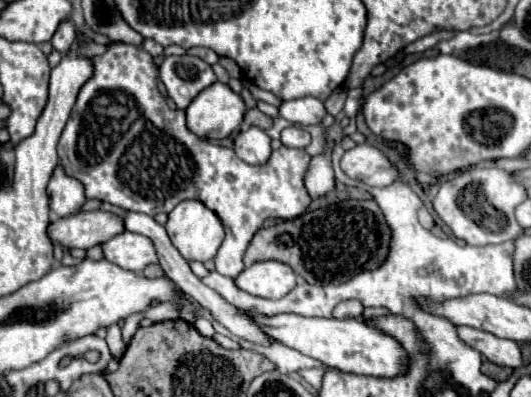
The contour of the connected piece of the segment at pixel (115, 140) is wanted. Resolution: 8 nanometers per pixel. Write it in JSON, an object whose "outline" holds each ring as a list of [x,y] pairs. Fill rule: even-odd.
{"outline":[[[109,42],[107,52],[93,58],[93,76],[79,90],[75,108],[71,110],[59,140],[59,160],[65,164],[69,176],[83,182],[85,194],[89,198],[99,198],[125,210],[155,216],[159,212],[169,214],[183,200],[201,200],[221,218],[225,226],[225,240],[215,256],[217,272],[229,278],[237,278],[245,268],[243,254],[253,234],[263,226],[263,220],[291,220],[301,216],[311,204],[313,198],[305,188],[305,174],[309,170],[311,156],[305,150],[281,146],[279,150],[273,150],[267,164],[245,164],[231,148],[223,148],[219,144],[197,138],[185,124],[185,112],[169,108],[157,90],[157,80],[159,68],[155,66],[149,52],[125,42]]]}

